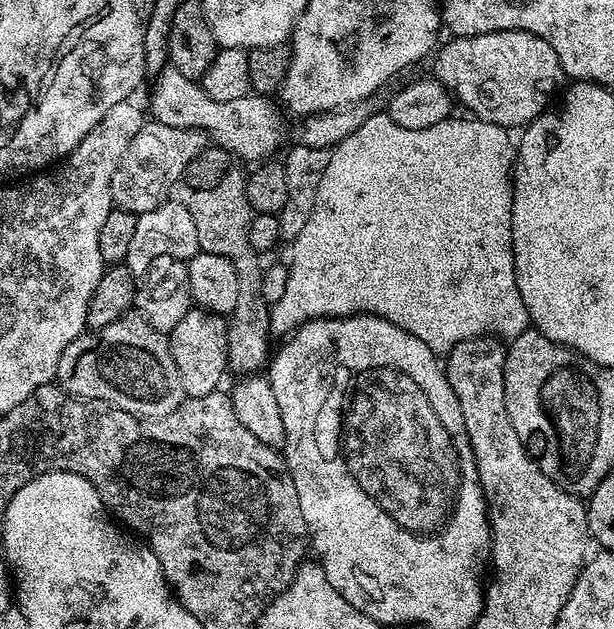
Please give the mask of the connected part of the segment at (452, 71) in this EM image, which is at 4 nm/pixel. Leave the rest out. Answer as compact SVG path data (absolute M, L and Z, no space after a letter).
M488 32L478 36L458 36L450 41L450 44L442 43L436 53L438 56L433 68L437 72L434 73L436 79L451 89L460 107L462 104L469 111L466 113L478 120L498 124L500 128L514 130L513 128L520 129L531 123L550 107L549 99L552 98L557 83L563 80L563 73L555 50L551 50L543 38L530 32Z

